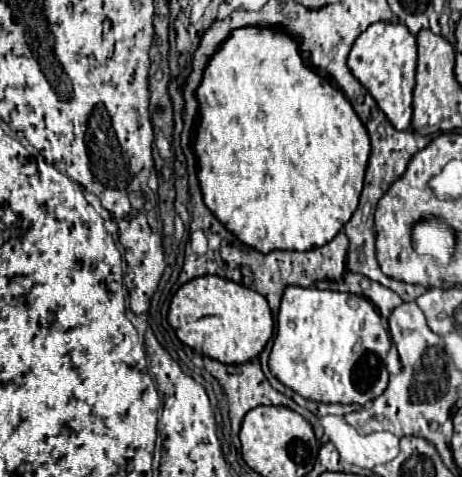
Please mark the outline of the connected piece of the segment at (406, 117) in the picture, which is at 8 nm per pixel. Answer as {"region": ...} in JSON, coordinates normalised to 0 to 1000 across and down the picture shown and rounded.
{"region":[[[810,48],[762,94],[753,115],[753,140],[762,157],[810,199],[810,212],[831,233],[840,254],[879,275],[892,249],[892,187],[900,149],[900,82],[866,48]]]}

